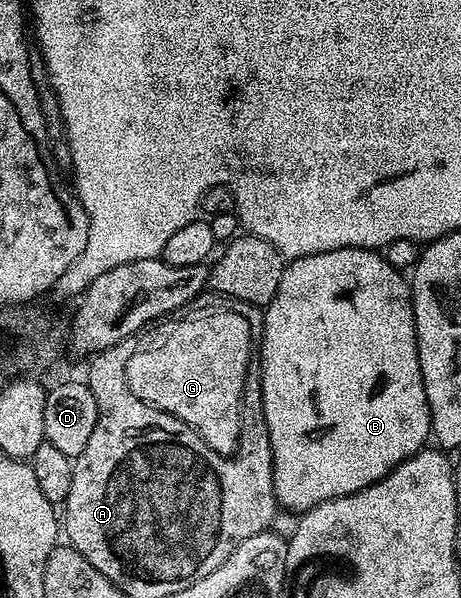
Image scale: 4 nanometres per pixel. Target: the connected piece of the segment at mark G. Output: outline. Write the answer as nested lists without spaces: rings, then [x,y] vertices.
[[[210,310],[205,314],[194,314],[191,320],[178,320],[166,328],[166,333],[159,338],[158,344],[151,348],[139,347],[128,358],[126,377],[128,386],[136,398],[150,404],[153,408],[172,414],[177,420],[183,420],[192,431],[200,434],[204,442],[221,456],[229,457],[237,452],[242,438],[242,391],[246,381],[246,371],[252,362],[250,343],[252,337],[248,322],[240,314],[221,310]]]

